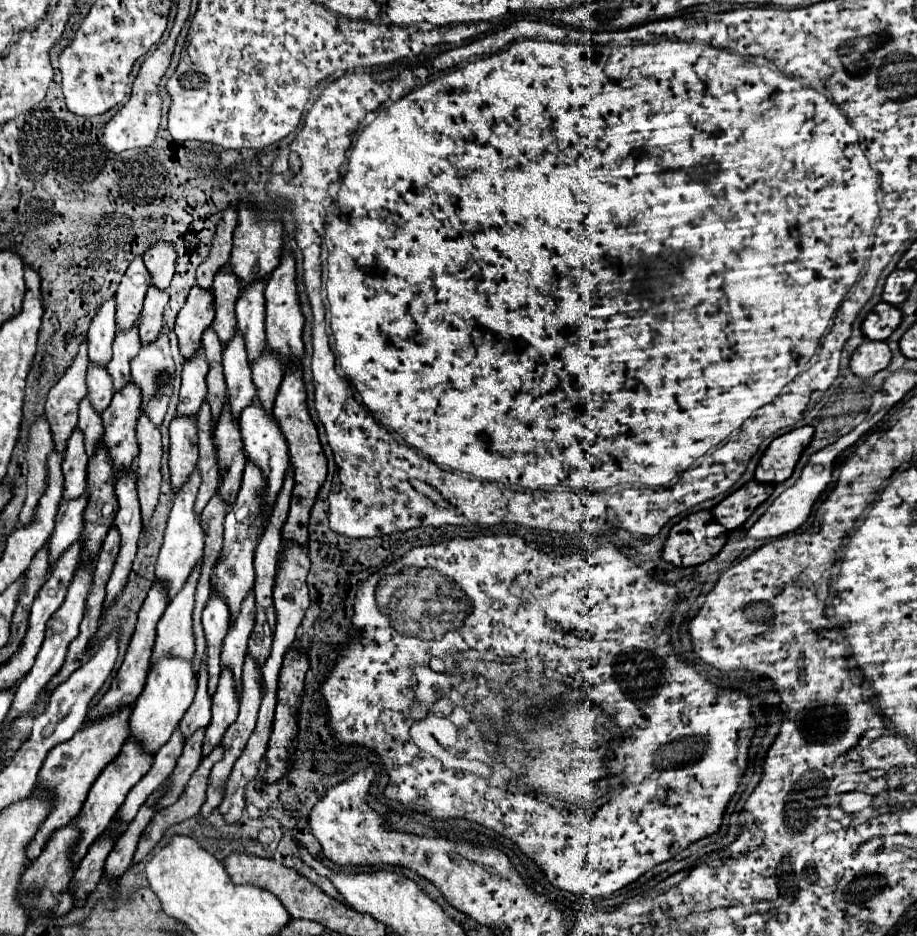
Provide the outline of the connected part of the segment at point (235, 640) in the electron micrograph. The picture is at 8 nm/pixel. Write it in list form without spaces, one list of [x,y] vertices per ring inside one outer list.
[[[252,591],[244,597],[244,603],[240,605],[238,615],[232,619],[228,635],[222,643],[222,665],[228,665],[234,671],[236,679],[236,691],[240,693],[240,675],[244,657],[248,651],[248,639],[254,627],[254,615],[256,615],[256,601],[252,599]]]

